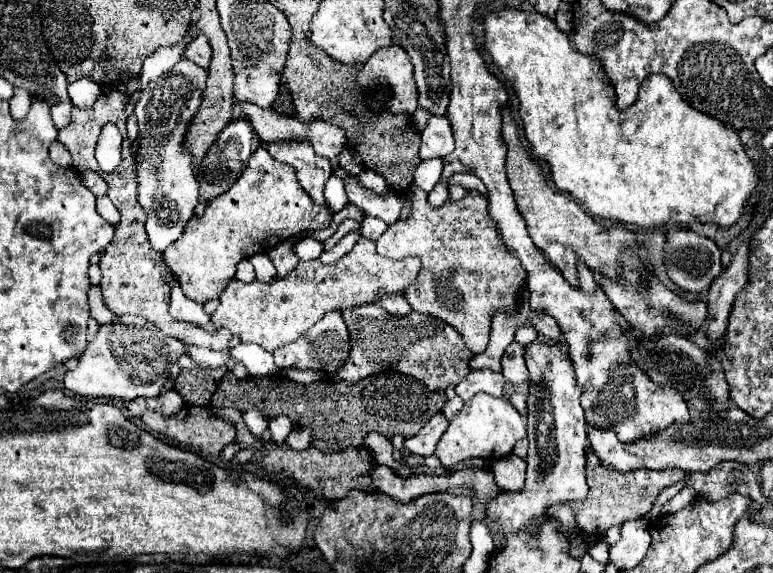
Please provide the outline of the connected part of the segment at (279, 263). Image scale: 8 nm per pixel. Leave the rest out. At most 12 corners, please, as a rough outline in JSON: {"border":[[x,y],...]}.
{"border":[[293,236],[267,252],[277,268],[285,276],[295,268],[295,246],[301,238]]}

